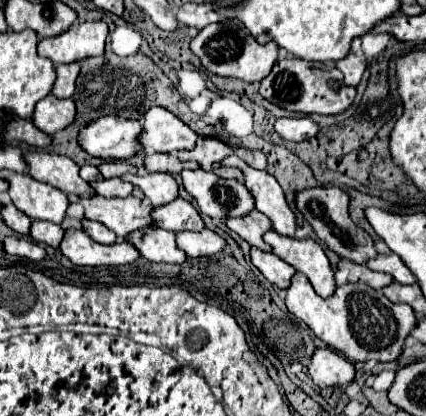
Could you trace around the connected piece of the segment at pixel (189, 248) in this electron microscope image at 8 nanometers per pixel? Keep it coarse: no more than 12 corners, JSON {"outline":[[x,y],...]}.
{"outline":[[209,229],[177,233],[189,257],[213,257],[227,243]]}

